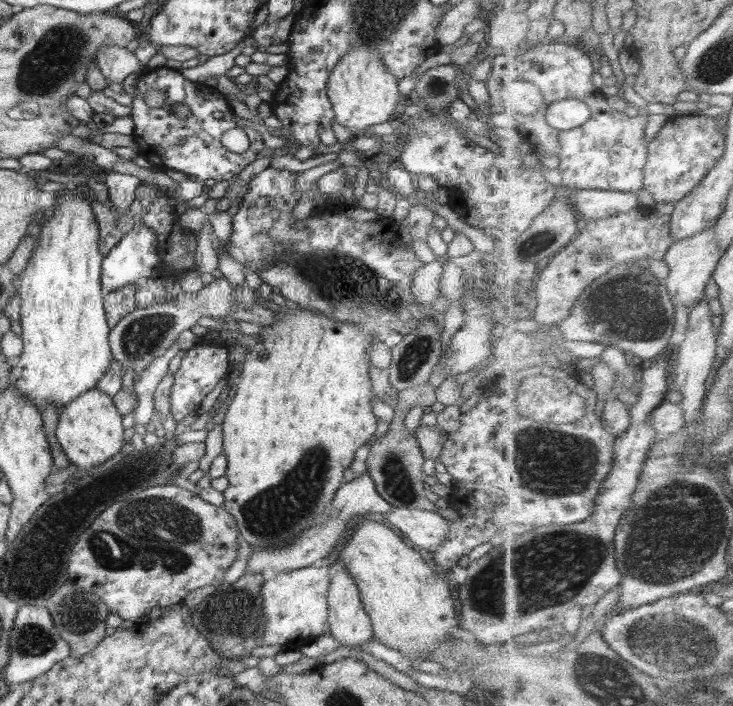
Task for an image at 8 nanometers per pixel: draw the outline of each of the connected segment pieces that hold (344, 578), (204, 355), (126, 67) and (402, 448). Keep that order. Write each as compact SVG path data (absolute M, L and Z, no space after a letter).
M338 568L330 579L327 592L330 634L344 647L368 643L374 639L373 628L362 604L358 585L344 568Z
M203 341L186 351L179 369L173 376L174 383L170 391L170 412L176 422L199 411L206 394L214 390L222 378L228 376L230 372L228 355L227 345Z
M115 44L99 48L96 63L107 81L118 84L122 83L130 74L145 68L133 52Z
M394 416L389 422L390 429L388 432L380 439L375 438L371 442L370 453L366 460L368 475L372 478L378 494L393 507L412 506L424 510L433 510L449 521L457 520L459 518L457 510L454 510L451 506L438 508L426 498L425 483L422 481L422 467L425 459L416 438L406 430L402 416Z

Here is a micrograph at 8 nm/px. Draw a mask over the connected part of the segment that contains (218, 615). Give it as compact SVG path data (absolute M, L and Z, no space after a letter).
M246 571L239 578L238 584L222 583L192 611L190 622L209 640L210 646L220 656L230 659L243 658L244 656L250 656L252 649L259 646L259 638L261 638L261 634L265 629L260 588L266 577L260 573Z

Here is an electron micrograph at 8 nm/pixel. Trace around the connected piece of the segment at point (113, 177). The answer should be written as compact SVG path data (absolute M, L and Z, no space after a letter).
M112 170L104 172L103 177L116 216L126 216L130 204L134 202L136 189L142 184L141 180L134 175L121 174Z

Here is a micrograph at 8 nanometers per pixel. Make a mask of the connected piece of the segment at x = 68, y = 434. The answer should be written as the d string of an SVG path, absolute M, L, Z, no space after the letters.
M91 388L70 401L59 413L55 436L68 461L78 470L91 470L122 452L124 444L123 416L117 412L113 397L99 388Z

